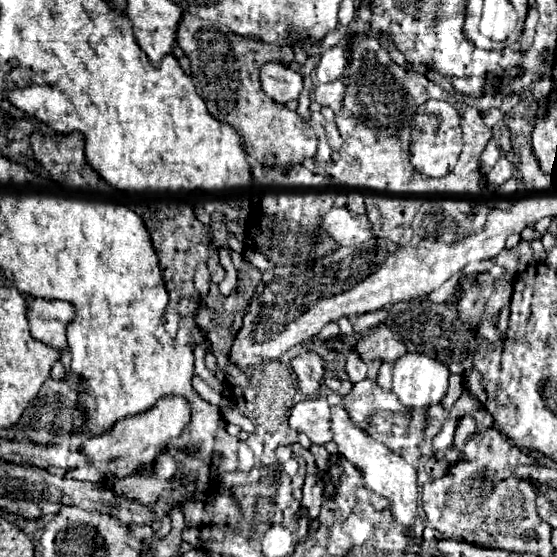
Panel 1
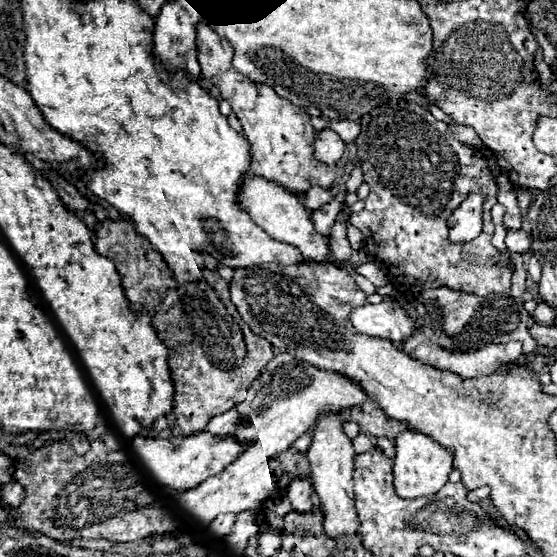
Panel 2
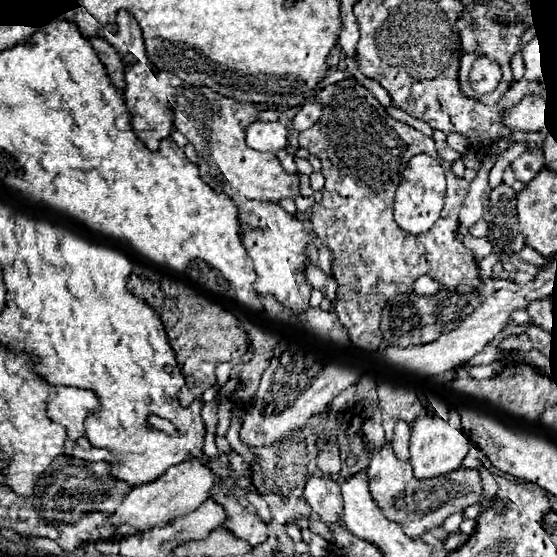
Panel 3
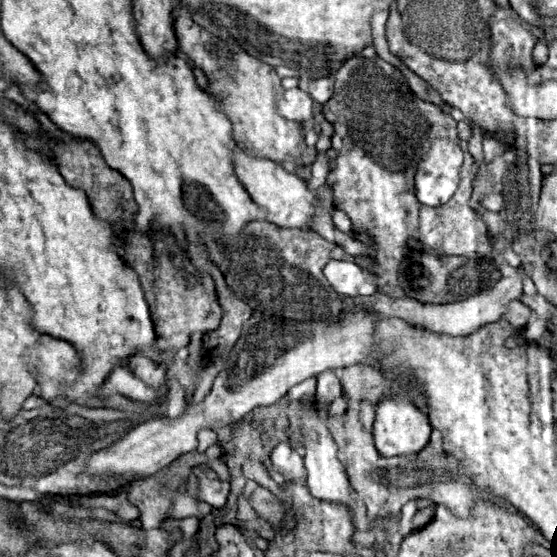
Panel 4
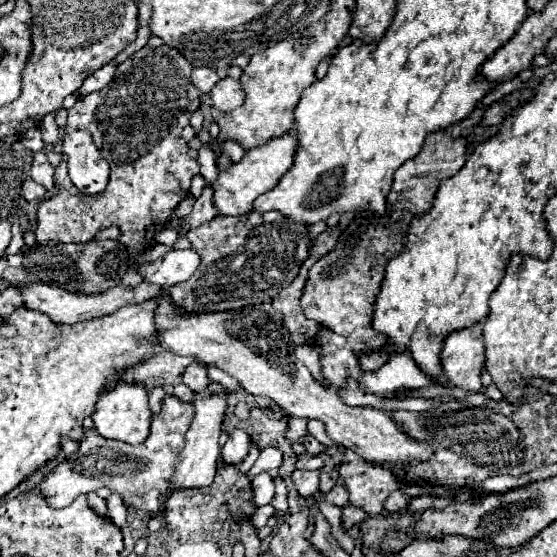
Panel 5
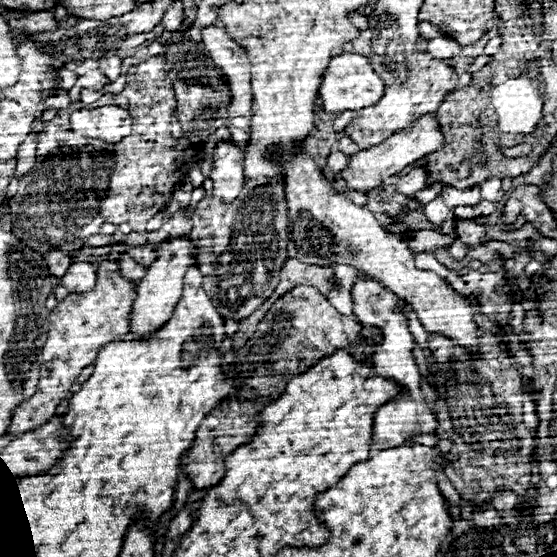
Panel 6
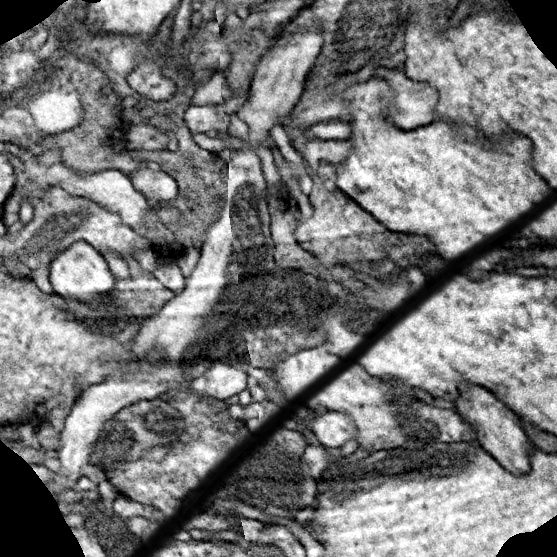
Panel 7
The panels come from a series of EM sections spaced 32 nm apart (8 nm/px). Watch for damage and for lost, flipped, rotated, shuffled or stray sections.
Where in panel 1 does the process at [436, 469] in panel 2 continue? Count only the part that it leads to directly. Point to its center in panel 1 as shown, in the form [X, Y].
[419, 381]

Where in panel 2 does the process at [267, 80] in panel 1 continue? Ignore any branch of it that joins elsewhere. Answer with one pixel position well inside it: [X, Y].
[329, 148]

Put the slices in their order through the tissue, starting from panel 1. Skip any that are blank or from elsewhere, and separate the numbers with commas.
1, 3, 7, 4, 5, 6, 2

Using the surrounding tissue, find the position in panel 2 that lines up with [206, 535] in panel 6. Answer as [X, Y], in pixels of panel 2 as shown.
[49, 217]

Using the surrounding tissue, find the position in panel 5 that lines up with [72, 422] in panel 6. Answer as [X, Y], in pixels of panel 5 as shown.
[361, 45]

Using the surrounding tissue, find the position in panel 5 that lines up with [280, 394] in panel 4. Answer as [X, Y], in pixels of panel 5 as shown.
[243, 383]

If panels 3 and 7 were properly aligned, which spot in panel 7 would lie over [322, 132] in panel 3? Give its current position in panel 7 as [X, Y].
[286, 452]

